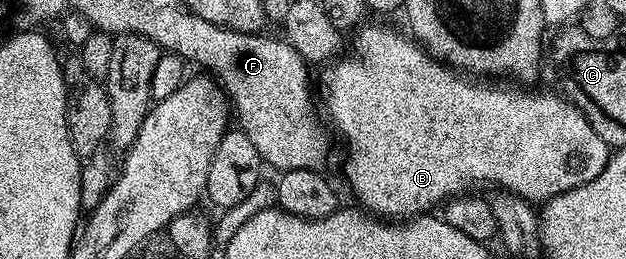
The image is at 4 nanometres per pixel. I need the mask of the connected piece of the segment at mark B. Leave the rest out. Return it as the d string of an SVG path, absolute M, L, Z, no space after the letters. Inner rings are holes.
M363 25L354 32L355 44L342 57L328 62L322 68L323 76L318 76L317 91L323 94L321 107L327 110L327 119L339 130L341 138L347 142L347 160L343 163L343 175L351 186L353 194L359 198L358 206L366 209L376 217L382 217L387 221L403 221L408 217L414 217L430 212L431 207L442 204L448 199L464 194L470 183L488 183L491 189L502 189L510 194L519 195L532 205L542 205L554 195L565 193L574 187L585 185L597 177L605 169L609 158L609 148L597 133L593 133L593 125L589 125L587 118L575 108L575 104L558 94L550 95L547 91L531 92L519 85L504 85L499 81L476 81L466 74L460 73L454 67L448 67L446 63L434 59L424 47L420 47L414 38L402 35L391 27L367 27Z

